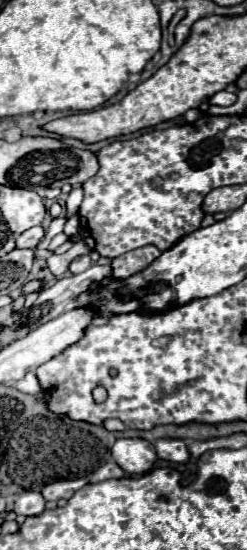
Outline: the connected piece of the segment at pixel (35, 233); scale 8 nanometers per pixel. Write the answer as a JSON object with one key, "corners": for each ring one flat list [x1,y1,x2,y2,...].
{"corners":[[31,227,27,231,23,231,19,237,17,237,17,247,27,247,27,249,35,249,39,245,39,241,43,239,45,231,43,227]]}

